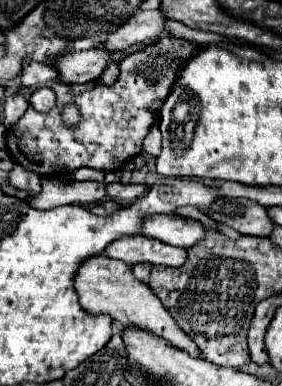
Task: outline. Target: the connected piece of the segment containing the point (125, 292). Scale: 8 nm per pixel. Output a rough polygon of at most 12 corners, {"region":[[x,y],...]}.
{"region":[[105,254],[83,260],[73,288],[83,310],[145,326],[173,346],[181,334],[129,264]]}

